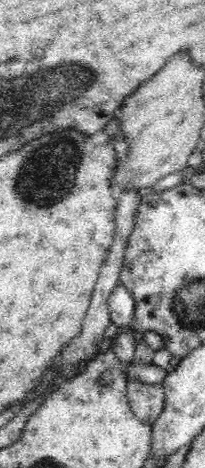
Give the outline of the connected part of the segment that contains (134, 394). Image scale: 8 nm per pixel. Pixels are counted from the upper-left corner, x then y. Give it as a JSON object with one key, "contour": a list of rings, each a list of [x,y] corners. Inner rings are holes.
{"contour":[[[129,380],[127,398],[138,420],[150,425],[158,420],[165,405],[165,391],[160,383],[150,384]]]}

